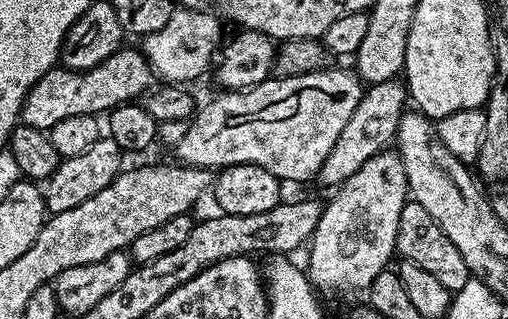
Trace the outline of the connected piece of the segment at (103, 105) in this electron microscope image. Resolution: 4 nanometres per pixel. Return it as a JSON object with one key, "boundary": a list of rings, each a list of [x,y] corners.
{"boundary":[[[122,47],[115,55],[90,69],[54,67],[43,75],[43,79],[39,79],[39,83],[35,83],[35,87],[31,87],[31,91],[27,91],[20,124],[48,131],[55,127],[55,123],[72,119],[74,115],[105,115],[115,106],[132,102],[148,93],[154,81],[154,71],[140,48]]]}

